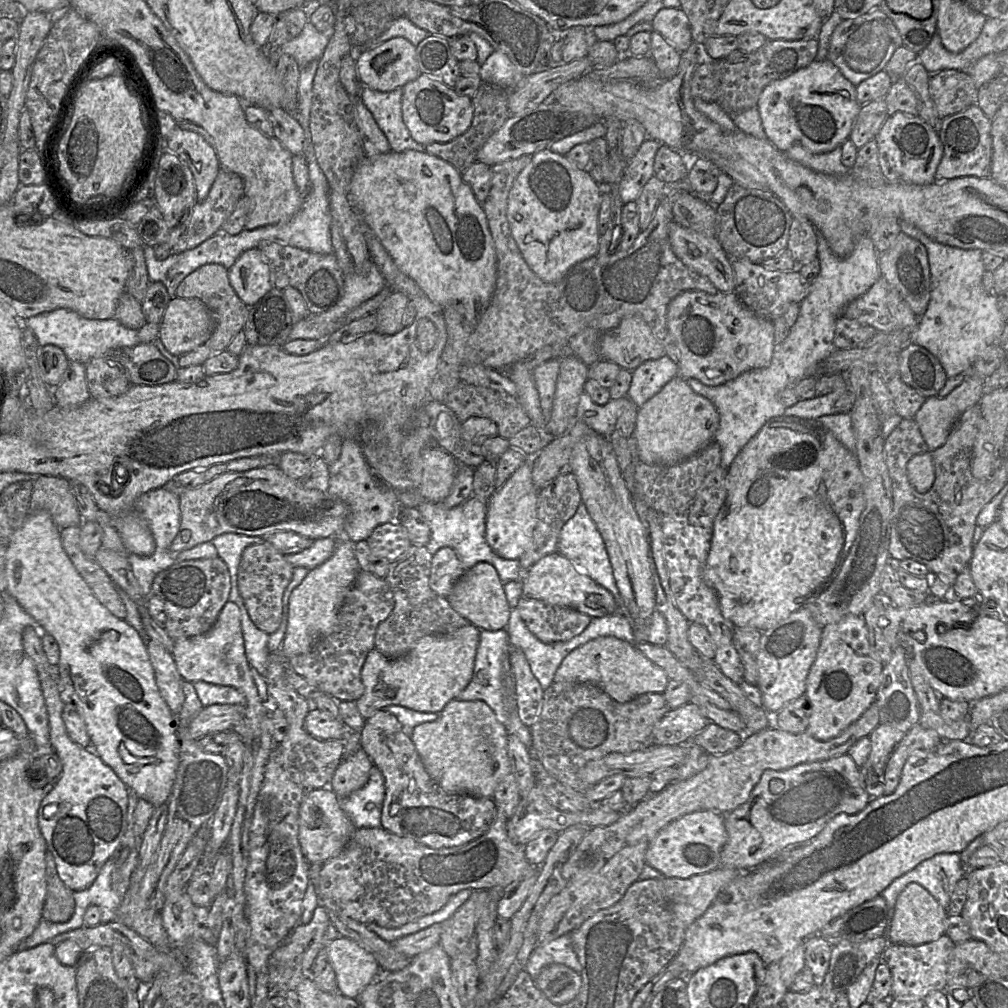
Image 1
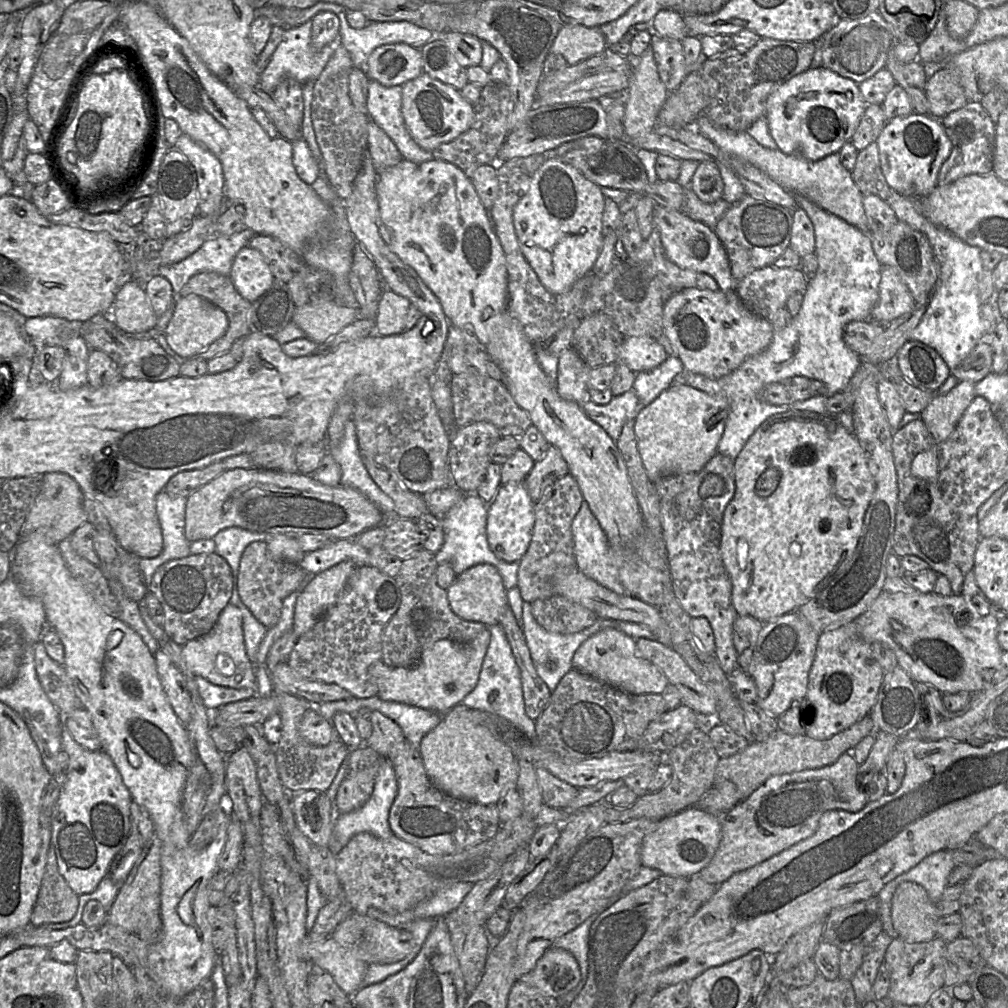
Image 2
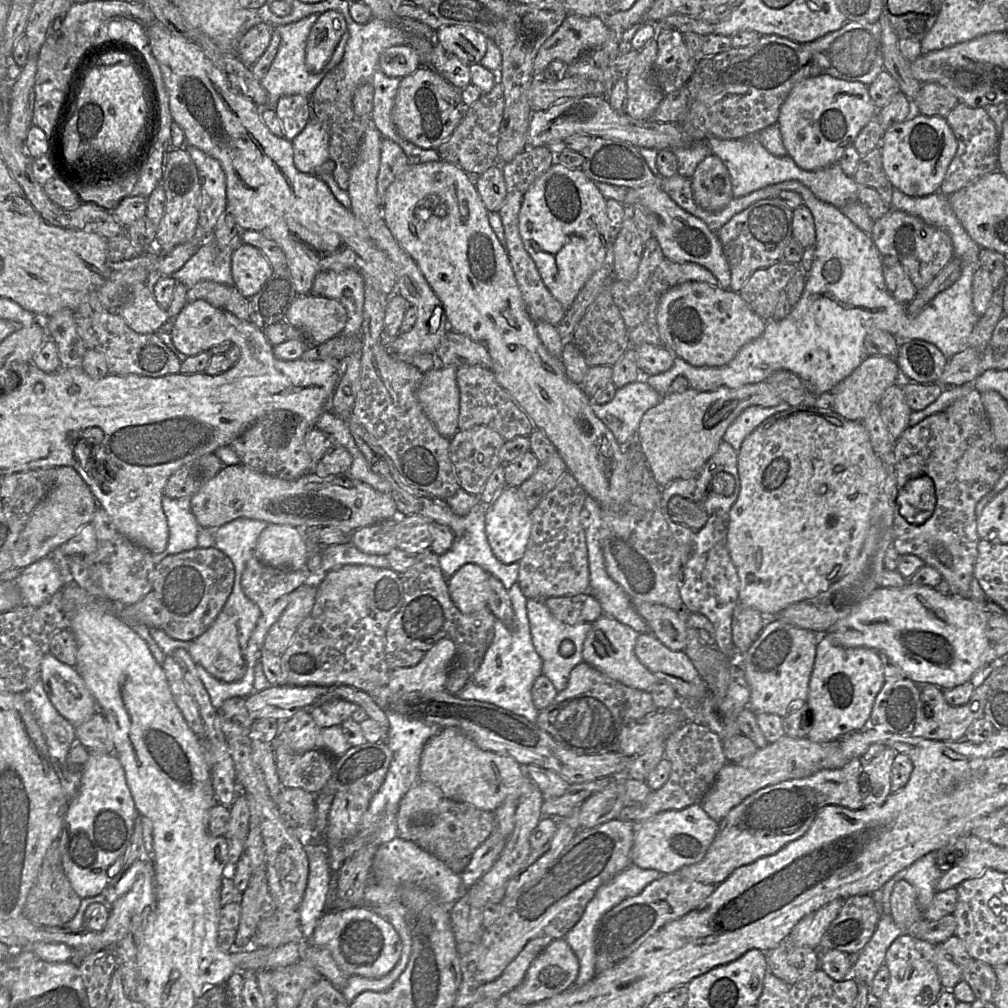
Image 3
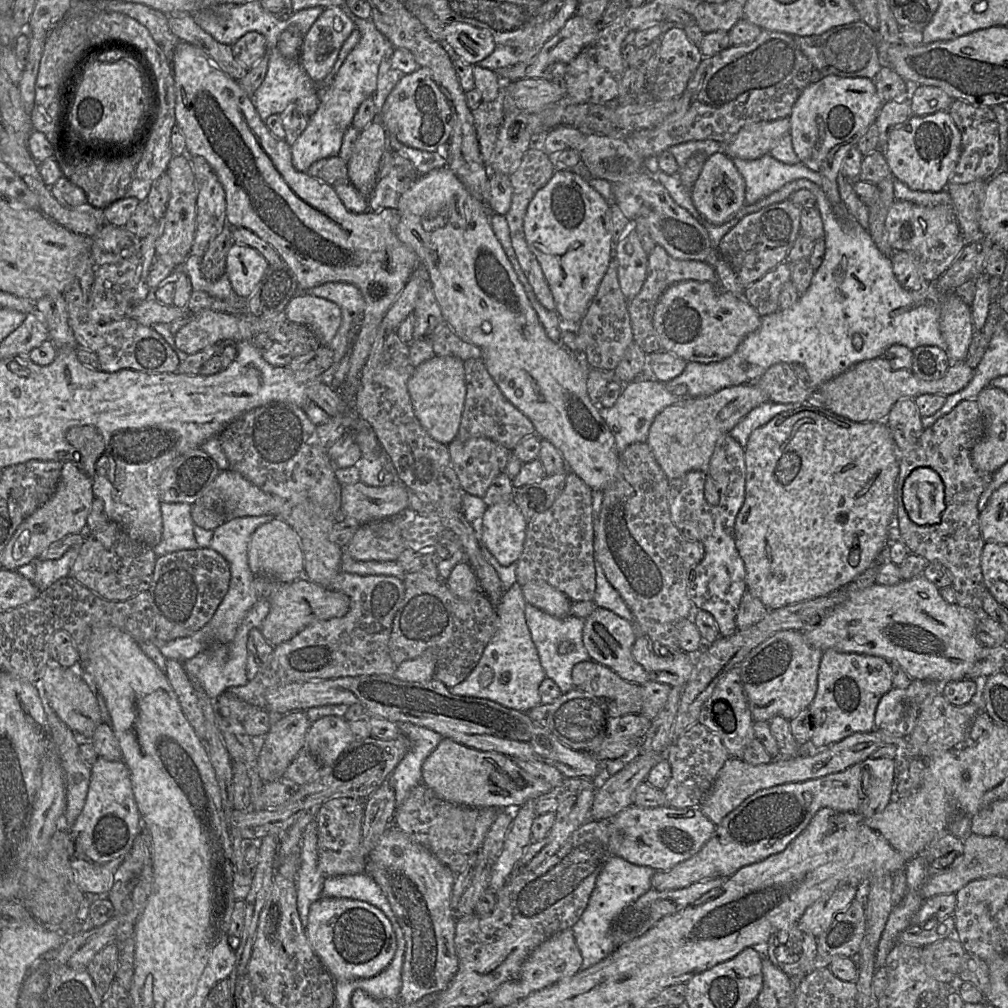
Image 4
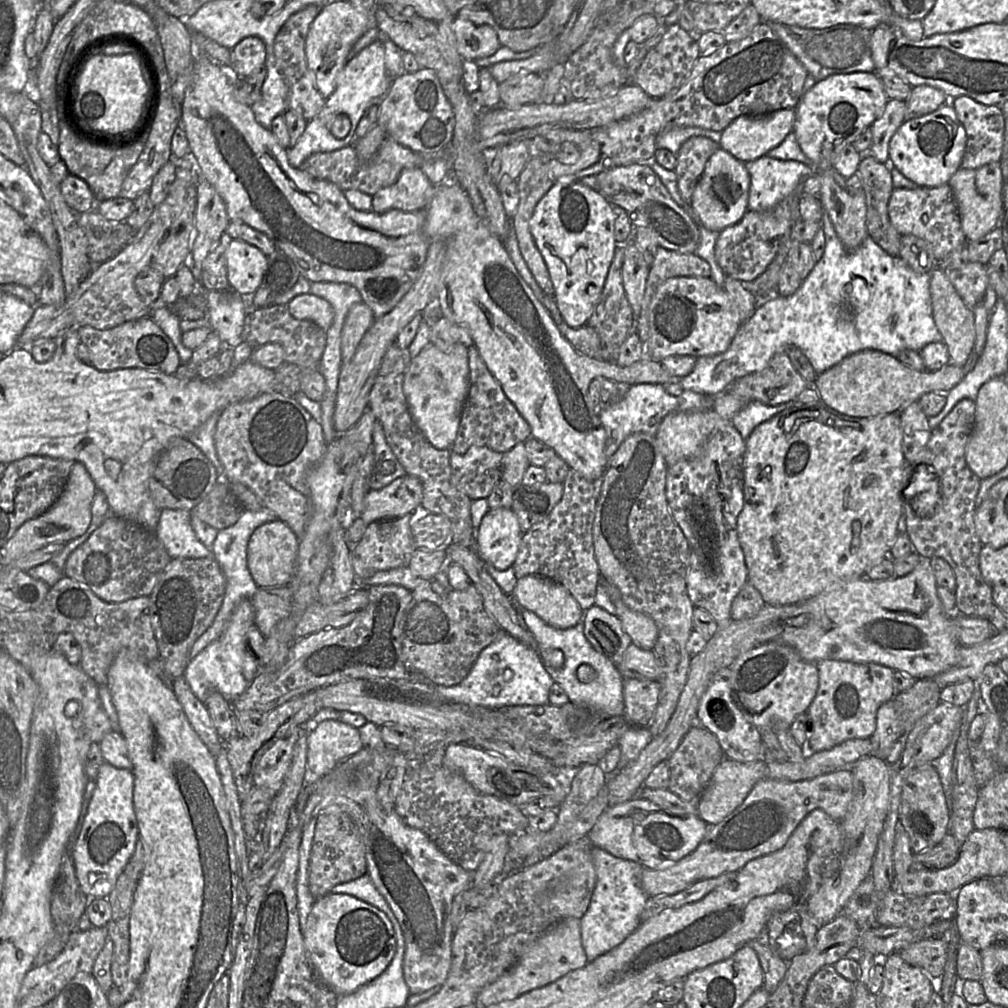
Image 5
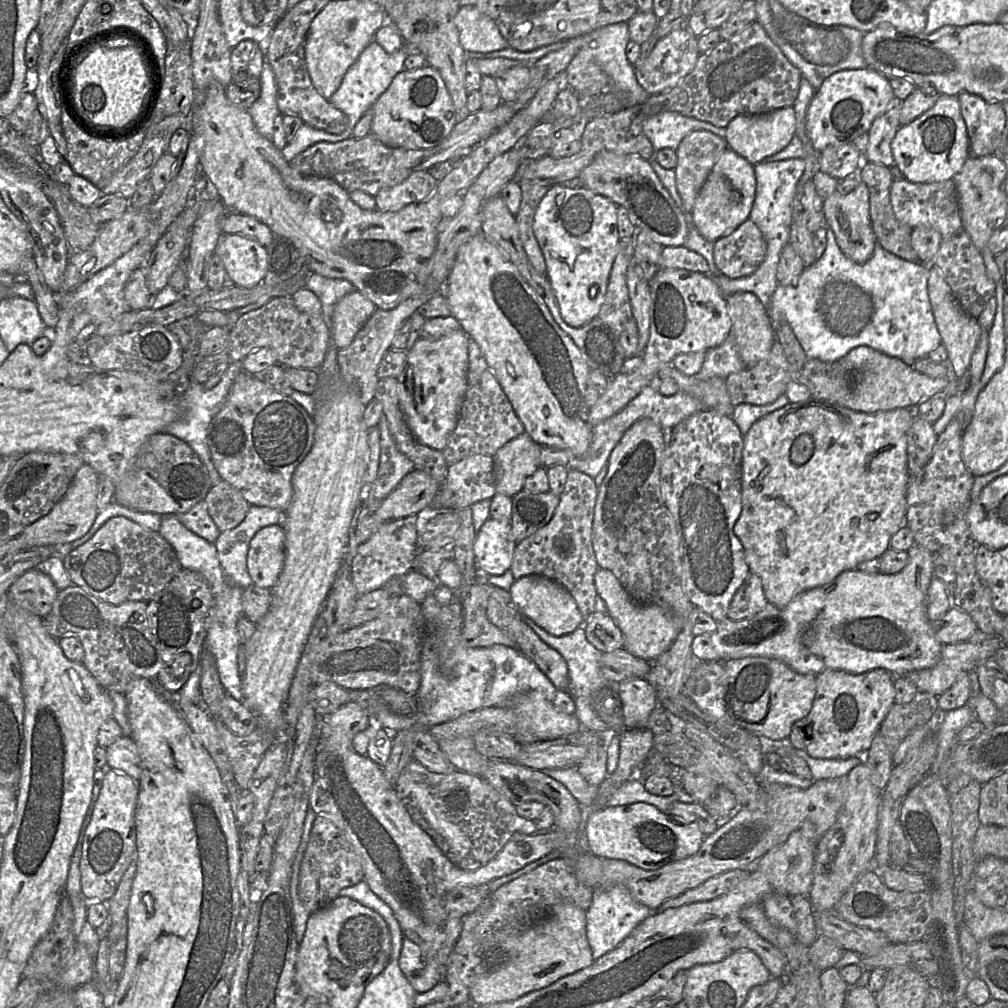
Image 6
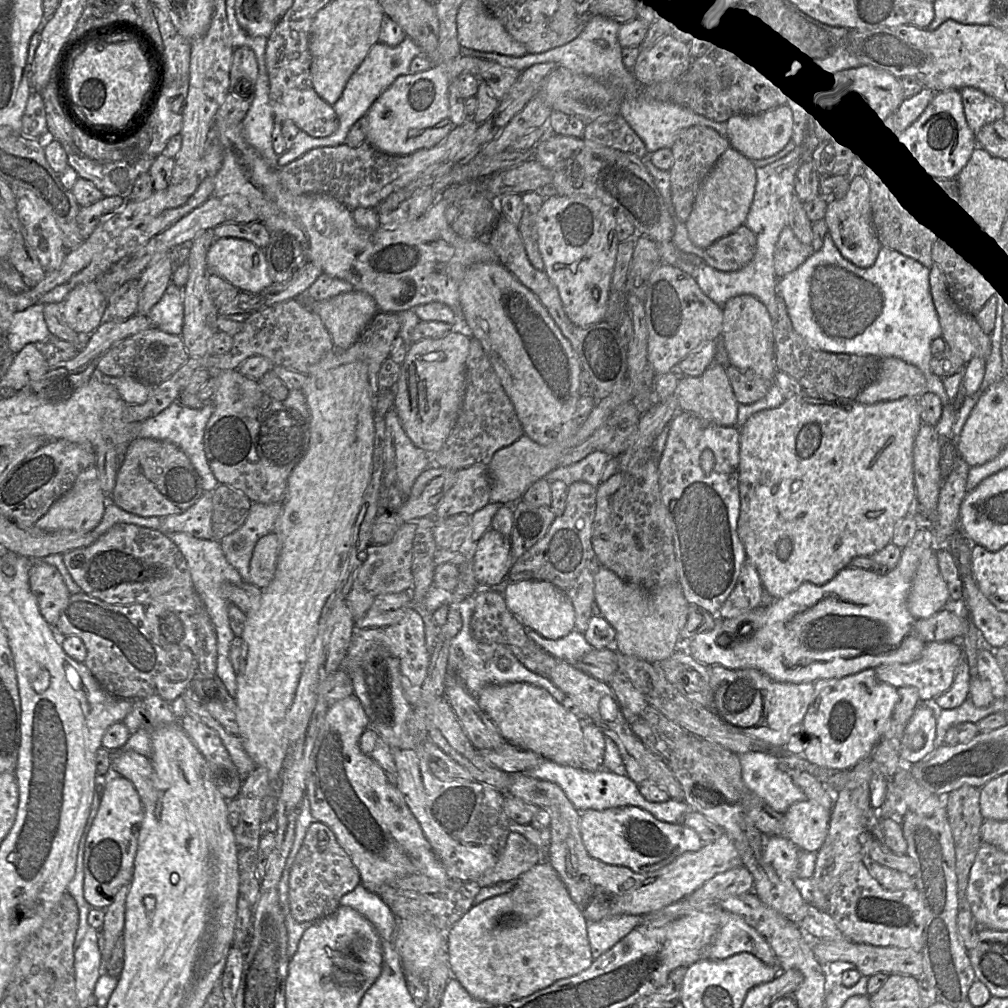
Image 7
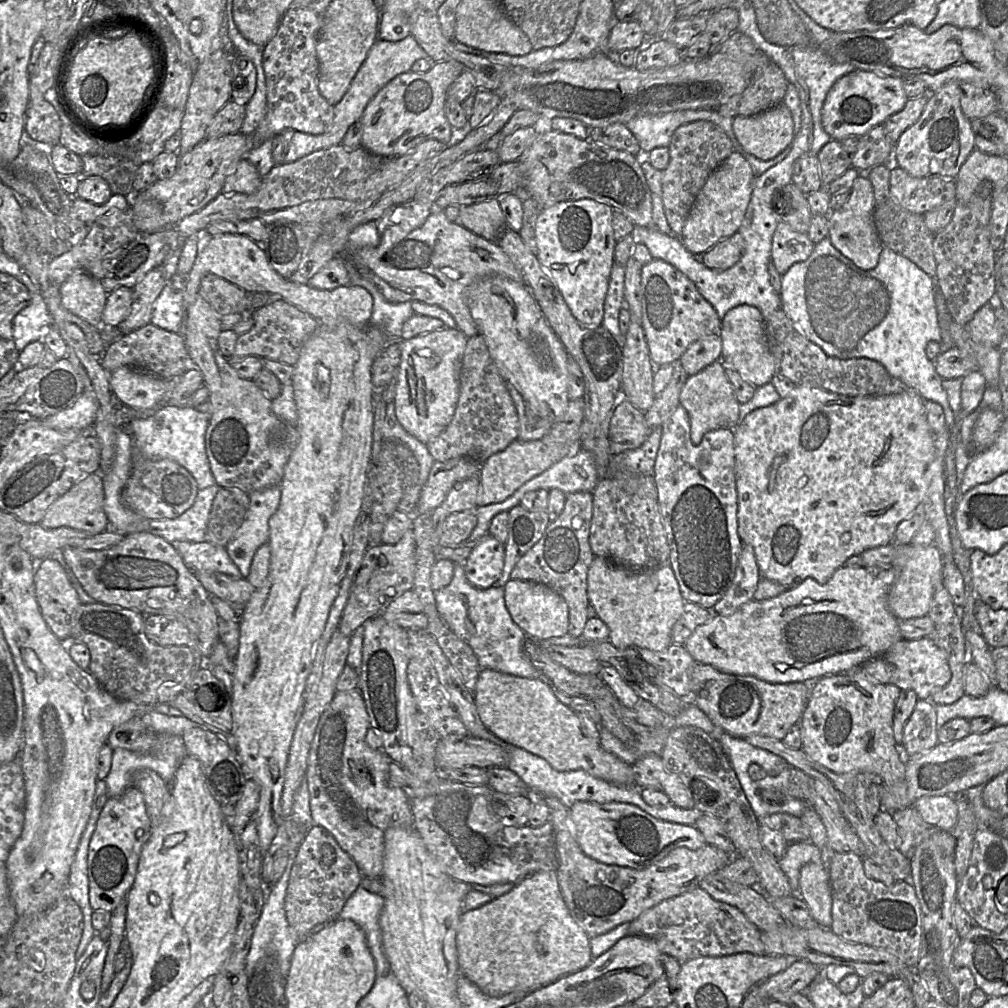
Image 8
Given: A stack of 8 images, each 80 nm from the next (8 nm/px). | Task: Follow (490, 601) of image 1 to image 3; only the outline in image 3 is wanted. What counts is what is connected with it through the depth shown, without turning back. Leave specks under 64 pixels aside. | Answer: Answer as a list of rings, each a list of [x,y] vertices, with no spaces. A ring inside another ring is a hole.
[[[467,563],[447,578],[450,597],[462,613],[470,614],[488,607],[489,577],[479,565]]]

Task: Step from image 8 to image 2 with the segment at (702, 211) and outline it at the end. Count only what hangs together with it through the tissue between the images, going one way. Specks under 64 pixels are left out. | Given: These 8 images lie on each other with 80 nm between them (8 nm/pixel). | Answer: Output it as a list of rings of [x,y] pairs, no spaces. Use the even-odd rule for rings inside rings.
[[[701,161],[693,174],[690,187],[704,202],[712,203],[721,199],[724,182],[718,164],[714,161]]]

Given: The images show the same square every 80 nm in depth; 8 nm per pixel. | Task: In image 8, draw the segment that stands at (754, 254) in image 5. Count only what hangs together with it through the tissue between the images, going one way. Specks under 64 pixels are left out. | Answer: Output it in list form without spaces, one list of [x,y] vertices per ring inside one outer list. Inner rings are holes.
[[[737,231],[703,253],[703,263],[711,269],[726,270],[739,261],[744,249],[744,239]]]

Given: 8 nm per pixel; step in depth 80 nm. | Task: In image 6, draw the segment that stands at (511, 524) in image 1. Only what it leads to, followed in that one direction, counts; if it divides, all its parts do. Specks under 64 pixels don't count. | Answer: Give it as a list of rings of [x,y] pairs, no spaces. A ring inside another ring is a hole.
[[[489,518],[476,533],[474,541],[475,562],[484,576],[500,576],[511,568],[517,543],[511,530],[511,521]]]

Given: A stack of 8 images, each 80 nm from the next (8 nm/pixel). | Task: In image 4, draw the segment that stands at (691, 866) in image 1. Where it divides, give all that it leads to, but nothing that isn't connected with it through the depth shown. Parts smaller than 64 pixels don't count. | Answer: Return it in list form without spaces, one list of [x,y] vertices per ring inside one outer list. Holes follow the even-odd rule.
[[[632,804],[608,822],[610,827],[609,845],[612,855],[623,858],[634,865],[648,866],[654,871],[667,871],[694,856],[711,838],[717,827],[703,814],[699,806],[681,809],[670,806],[643,808]]]

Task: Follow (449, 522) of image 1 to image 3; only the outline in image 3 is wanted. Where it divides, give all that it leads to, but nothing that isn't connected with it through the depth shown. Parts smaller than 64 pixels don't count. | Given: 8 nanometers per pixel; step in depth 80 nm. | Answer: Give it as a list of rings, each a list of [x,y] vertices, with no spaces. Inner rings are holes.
[[[479,503],[475,505],[464,518],[464,532],[456,536],[452,547],[439,556],[439,566],[444,577],[449,578],[456,573],[463,565],[474,563],[483,568],[490,575],[498,578],[506,590],[518,580],[519,562],[504,564],[493,554],[485,533],[485,512],[486,505]]]

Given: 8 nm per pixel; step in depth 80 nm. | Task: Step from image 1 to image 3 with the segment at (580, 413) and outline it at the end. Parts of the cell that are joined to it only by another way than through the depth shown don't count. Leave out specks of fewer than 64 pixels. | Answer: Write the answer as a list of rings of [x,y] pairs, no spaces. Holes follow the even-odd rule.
[[[644,378],[617,389],[614,398],[603,405],[591,401],[594,415],[612,432],[617,443],[625,448],[637,440],[643,415],[656,406],[660,396]]]

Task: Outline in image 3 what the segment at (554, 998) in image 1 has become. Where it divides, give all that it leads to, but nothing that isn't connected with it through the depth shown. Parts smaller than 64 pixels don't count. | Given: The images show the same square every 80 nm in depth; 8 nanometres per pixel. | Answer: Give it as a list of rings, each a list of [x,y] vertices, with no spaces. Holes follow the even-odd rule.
[[[564,938],[553,940],[528,967],[520,985],[507,993],[518,1004],[529,1005],[570,989],[578,976],[579,961]]]

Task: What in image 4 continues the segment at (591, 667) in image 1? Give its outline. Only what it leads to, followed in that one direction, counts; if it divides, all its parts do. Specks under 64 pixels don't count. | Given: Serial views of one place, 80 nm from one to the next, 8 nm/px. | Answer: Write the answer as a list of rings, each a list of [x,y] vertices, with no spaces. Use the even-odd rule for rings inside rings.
[[[596,607],[585,619],[583,643],[590,660],[609,667],[624,681],[641,686],[649,681],[649,677],[633,658],[632,646],[635,640],[636,630],[633,624],[607,609]]]

